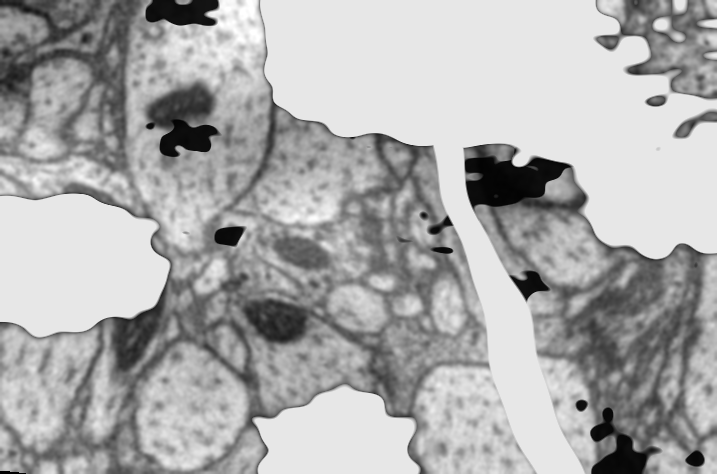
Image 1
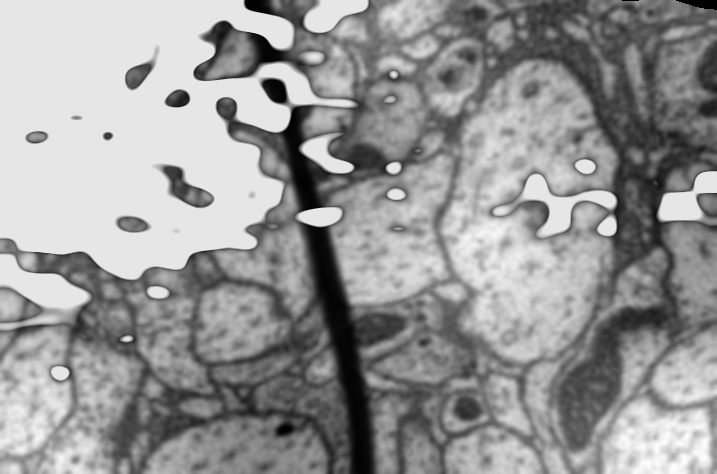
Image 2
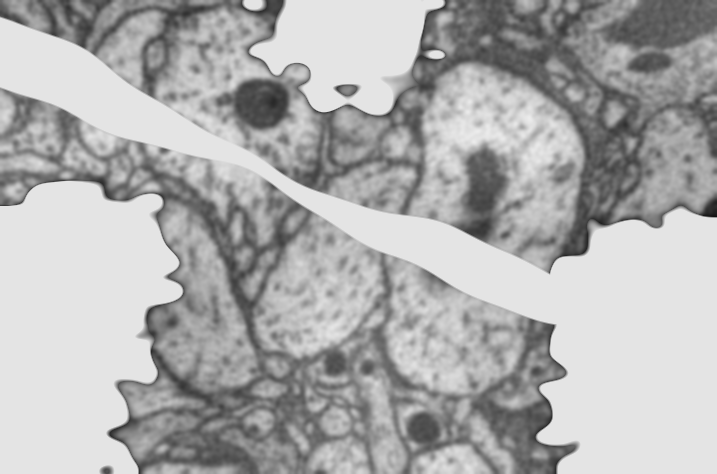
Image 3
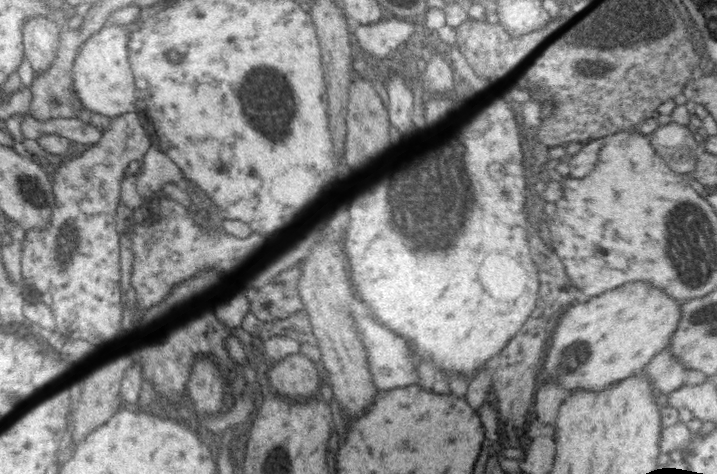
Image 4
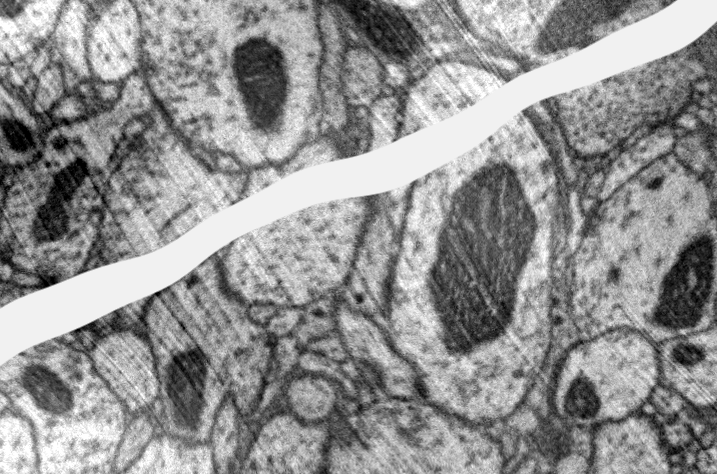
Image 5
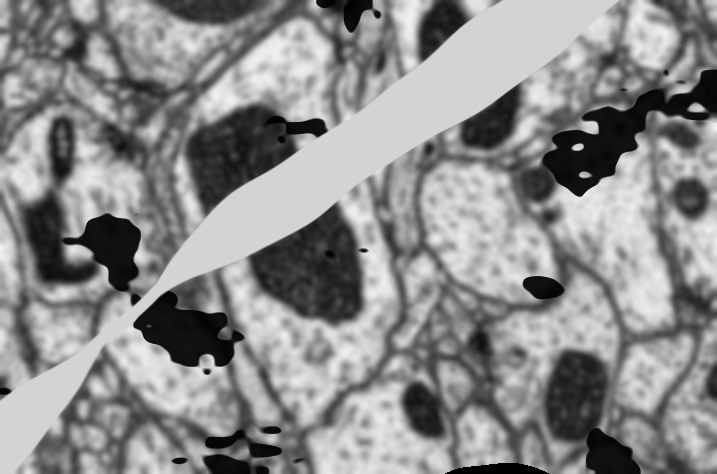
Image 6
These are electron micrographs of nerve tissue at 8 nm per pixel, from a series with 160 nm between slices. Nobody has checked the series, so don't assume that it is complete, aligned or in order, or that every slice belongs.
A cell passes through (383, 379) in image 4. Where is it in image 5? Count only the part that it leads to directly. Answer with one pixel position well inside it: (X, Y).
(371, 345)

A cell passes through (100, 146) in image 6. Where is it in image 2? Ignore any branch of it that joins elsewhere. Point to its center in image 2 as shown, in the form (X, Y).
(700, 232)

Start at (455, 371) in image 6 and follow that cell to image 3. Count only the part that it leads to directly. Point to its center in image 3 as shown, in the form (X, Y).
(336, 420)

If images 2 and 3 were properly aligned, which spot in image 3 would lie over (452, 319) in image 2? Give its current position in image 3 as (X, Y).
(402, 348)

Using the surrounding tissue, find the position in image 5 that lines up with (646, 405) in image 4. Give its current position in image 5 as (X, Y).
(668, 424)

